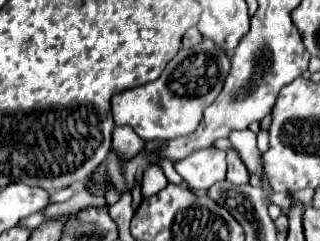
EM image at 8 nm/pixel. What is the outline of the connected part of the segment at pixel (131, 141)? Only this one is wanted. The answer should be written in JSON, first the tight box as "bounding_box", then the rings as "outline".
{"bounding_box":[111,126,143,156],"outline":[[[115,126],[113,130],[113,142],[111,142],[111,152],[119,152],[119,156],[135,156],[143,148],[143,140],[131,132],[131,128],[119,128]]]}

